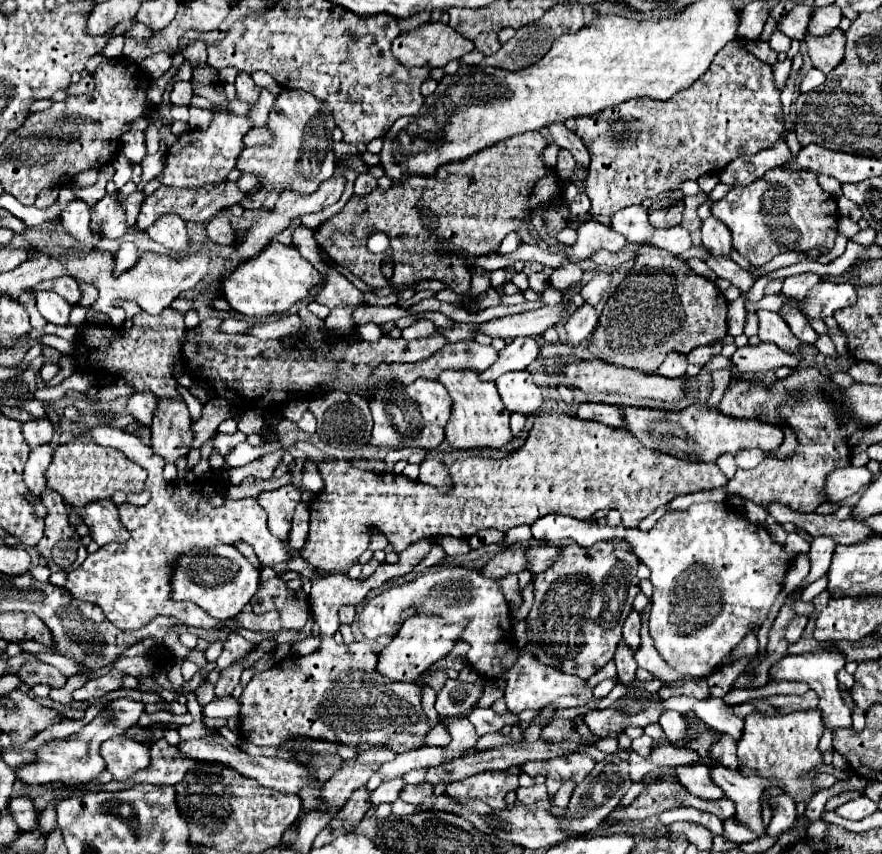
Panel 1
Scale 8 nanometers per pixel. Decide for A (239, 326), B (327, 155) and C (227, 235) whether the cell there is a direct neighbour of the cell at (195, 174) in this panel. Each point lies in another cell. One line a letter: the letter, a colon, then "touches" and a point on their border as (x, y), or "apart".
A: apart
B: touches (238, 156)
C: apart

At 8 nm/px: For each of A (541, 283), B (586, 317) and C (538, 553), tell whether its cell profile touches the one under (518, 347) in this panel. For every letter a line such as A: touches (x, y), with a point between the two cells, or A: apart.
A: apart
B: apart
C: apart

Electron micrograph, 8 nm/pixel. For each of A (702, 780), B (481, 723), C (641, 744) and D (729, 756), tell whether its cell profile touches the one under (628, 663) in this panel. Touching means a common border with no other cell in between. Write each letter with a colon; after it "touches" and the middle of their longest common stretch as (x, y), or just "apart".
A: apart
B: apart
C: apart
D: apart

